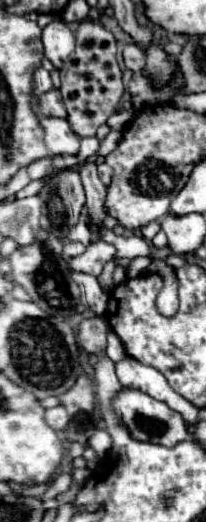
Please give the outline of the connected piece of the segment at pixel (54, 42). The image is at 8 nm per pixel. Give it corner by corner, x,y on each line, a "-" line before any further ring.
56,18
42,30
42,44
44,56
60,70
64,60
74,50
74,34
62,18

